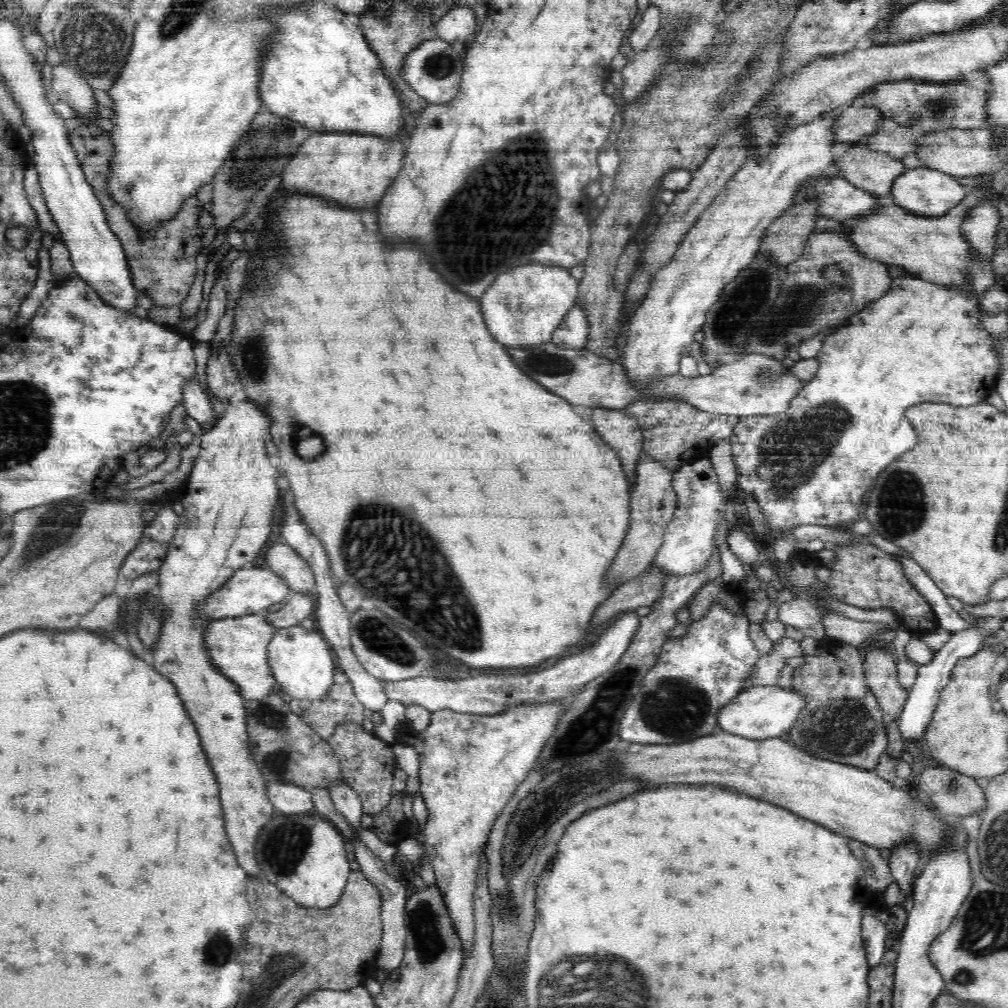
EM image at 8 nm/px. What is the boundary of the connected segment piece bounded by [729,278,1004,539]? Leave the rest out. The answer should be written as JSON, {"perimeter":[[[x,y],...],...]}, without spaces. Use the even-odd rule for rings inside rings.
{"perimeter":[[[896,278],[886,296],[882,296],[880,300],[866,306],[860,314],[852,316],[846,322],[846,326],[840,328],[839,325],[835,333],[827,334],[815,357],[818,362],[818,370],[814,378],[811,378],[799,389],[794,400],[791,400],[790,406],[784,412],[768,416],[742,416],[739,418],[738,424],[734,426],[734,432],[729,438],[734,463],[738,469],[735,487],[743,490],[746,494],[752,494],[754,500],[762,508],[762,516],[764,516],[769,539],[779,537],[779,535],[788,535],[788,532],[792,532],[794,528],[802,524],[836,527],[839,524],[852,524],[862,519],[862,508],[858,508],[858,504],[864,502],[865,491],[868,491],[868,488],[874,484],[874,480],[878,479],[878,474],[888,464],[894,462],[896,456],[908,452],[918,442],[916,440],[917,432],[905,417],[905,410],[908,407],[914,407],[920,403],[944,403],[955,407],[973,407],[975,404],[986,401],[986,398],[996,390],[998,376],[1004,366],[1002,366],[1000,352],[996,352],[996,354],[992,352],[992,336],[988,334],[988,331],[982,330],[978,312],[980,312],[980,306],[976,304],[976,300],[964,298],[954,288],[944,288],[944,286],[924,282],[924,280],[914,280],[914,278]]]}

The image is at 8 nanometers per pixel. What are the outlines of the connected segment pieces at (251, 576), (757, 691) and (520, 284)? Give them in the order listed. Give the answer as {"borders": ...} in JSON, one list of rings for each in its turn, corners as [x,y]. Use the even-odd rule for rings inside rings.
{"borders":[[[[256,564],[256,568],[242,567],[224,581],[220,588],[216,588],[210,598],[195,606],[197,616],[204,615],[208,619],[233,618],[244,615],[264,613],[271,604],[282,603],[292,595],[286,581],[274,573],[268,566]]],[[[762,685],[750,686],[740,692],[738,696],[732,697],[727,704],[722,705],[722,708],[715,714],[715,722],[719,724],[719,729],[722,731],[730,732],[732,734],[746,737],[752,740],[762,740],[774,738],[784,734],[787,730],[792,728],[798,714],[805,705],[805,698],[795,694],[794,691],[786,690],[786,687],[780,685]]],[[[534,262],[518,266],[498,276],[480,298],[488,330],[500,344],[510,344],[514,348],[531,348],[551,342],[554,330],[577,302],[578,285],[578,280],[564,265]]]]}

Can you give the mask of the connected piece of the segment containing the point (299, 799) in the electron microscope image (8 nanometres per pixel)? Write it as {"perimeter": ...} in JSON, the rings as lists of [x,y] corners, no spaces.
{"perimeter":[[[274,781],[267,784],[266,794],[276,811],[302,813],[314,810],[312,796],[301,785],[288,781]]]}

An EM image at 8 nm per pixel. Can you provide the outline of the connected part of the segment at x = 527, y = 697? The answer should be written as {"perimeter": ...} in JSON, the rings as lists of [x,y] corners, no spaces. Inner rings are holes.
{"perimeter":[[[634,609],[623,611],[623,615],[602,632],[600,639],[593,641],[591,646],[583,648],[582,652],[520,676],[478,675],[463,679],[456,677],[446,679],[446,677],[432,677],[423,673],[422,676],[414,676],[406,680],[380,680],[380,682],[390,700],[399,700],[405,706],[419,704],[430,712],[450,708],[454,712],[492,716],[508,712],[518,704],[523,706],[554,704],[582,692],[585,684],[604,672],[612,670],[628,650],[638,626],[640,626],[640,617]]]}

